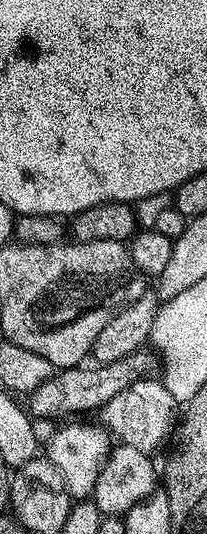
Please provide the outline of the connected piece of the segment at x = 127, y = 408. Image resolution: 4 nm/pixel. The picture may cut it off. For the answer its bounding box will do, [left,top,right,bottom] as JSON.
[101,376,179,455]

